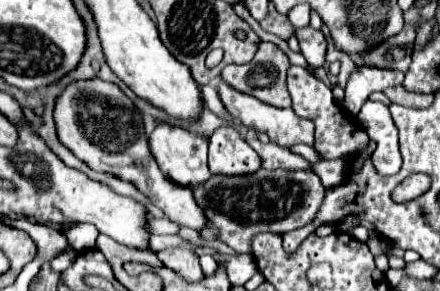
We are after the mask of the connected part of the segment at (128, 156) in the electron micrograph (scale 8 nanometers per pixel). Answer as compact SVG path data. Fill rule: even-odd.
M99 78L69 84L55 104L55 126L59 140L93 170L111 172L121 180L133 182L175 224L197 232L207 228L209 218L195 202L193 192L169 182L169 178L161 174L157 162L153 162L143 130L143 118L133 102L115 84Z

